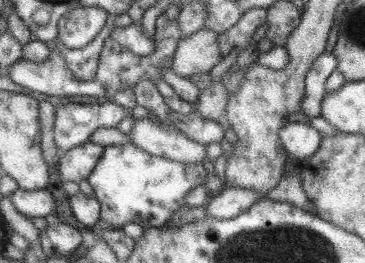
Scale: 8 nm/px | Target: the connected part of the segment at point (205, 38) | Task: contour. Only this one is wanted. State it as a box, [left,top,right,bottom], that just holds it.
[172,27,222,77]

